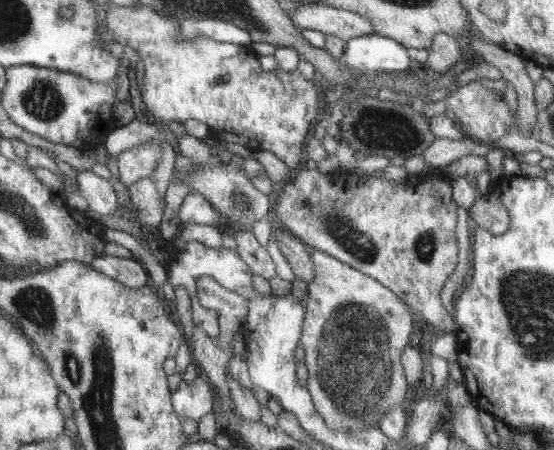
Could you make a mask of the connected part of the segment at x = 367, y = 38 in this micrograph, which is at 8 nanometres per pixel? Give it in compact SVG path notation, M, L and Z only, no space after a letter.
M375 32L346 41L343 55L342 62L348 69L362 73L398 70L401 75L409 73L413 57L407 46Z

